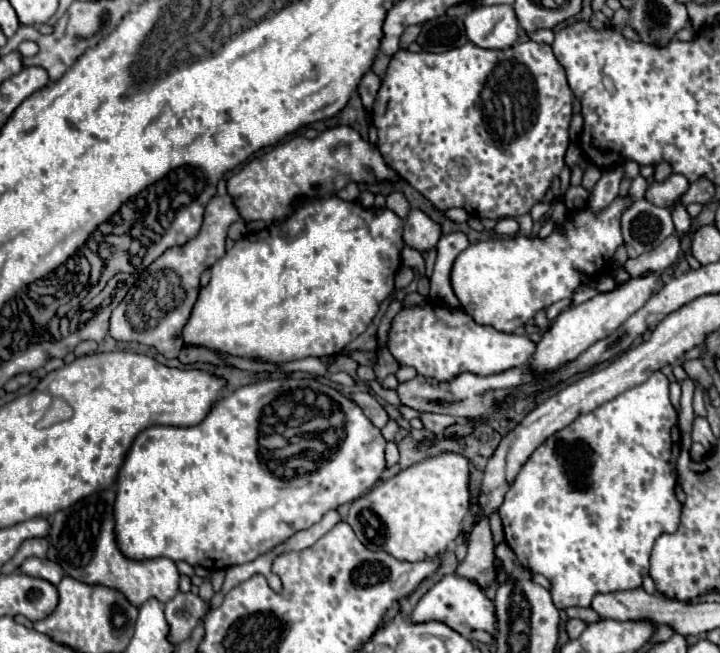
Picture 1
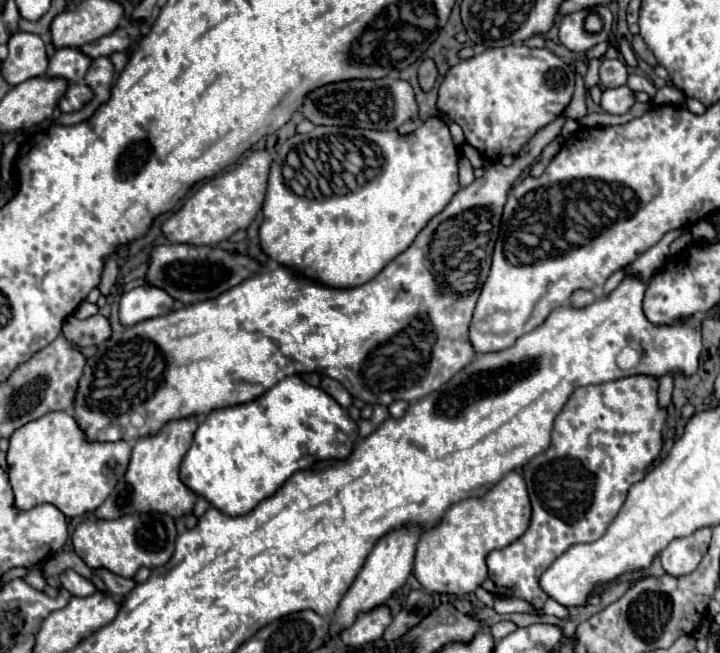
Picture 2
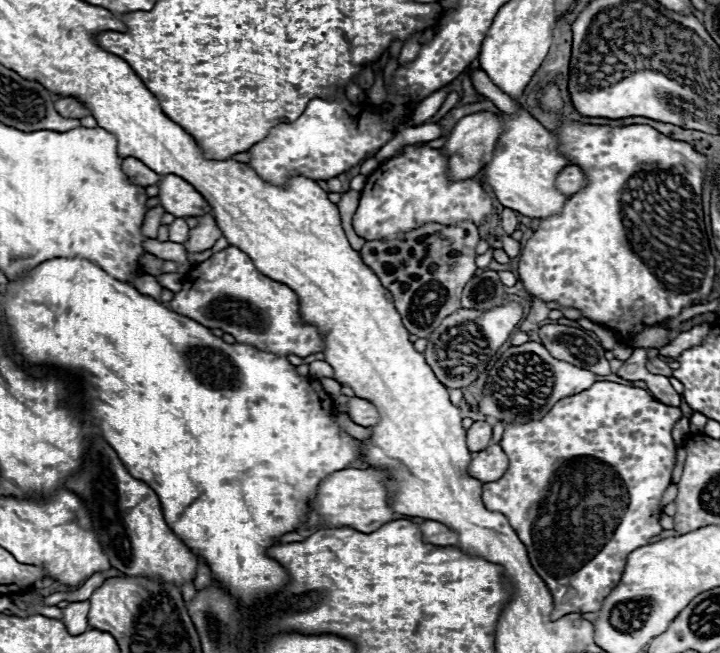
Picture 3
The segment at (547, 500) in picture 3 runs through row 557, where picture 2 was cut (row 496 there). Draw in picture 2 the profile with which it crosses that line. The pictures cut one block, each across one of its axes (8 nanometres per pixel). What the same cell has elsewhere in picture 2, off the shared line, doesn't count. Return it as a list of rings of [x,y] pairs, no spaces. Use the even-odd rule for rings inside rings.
[[[626,376],[622,380],[576,388],[554,420],[550,448],[536,454],[522,466],[522,476],[532,502],[530,526],[518,540],[486,556],[488,580],[482,584],[482,588],[496,598],[526,600],[538,614],[542,614],[542,608],[550,598],[538,584],[542,572],[546,572],[546,568],[550,568],[550,564],[562,556],[562,552],[568,552],[570,546],[588,544],[604,536],[606,528],[626,502],[630,486],[638,480],[644,480],[646,470],[654,464],[654,460],[658,460],[666,418],[666,408],[658,404],[658,380],[654,380],[654,376]]]

